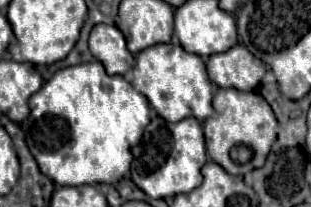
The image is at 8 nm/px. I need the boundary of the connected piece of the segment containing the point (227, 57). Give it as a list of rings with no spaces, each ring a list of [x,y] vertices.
[[[235,45],[225,53],[207,59],[209,79],[219,87],[235,87],[239,91],[255,91],[267,73],[267,67],[245,45]]]

